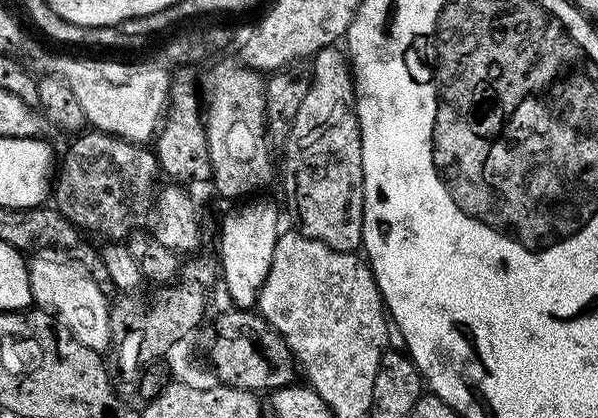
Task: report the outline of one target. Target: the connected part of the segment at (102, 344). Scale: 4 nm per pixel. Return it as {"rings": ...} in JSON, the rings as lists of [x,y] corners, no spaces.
{"rings":[[[54,255],[58,257],[30,257],[28,264],[30,266],[30,286],[34,296],[34,305],[43,309],[55,318],[61,328],[67,329],[75,339],[84,343],[84,347],[92,347],[92,351],[105,354],[106,348],[112,345],[110,326],[111,302],[106,302],[106,293],[103,286],[93,275],[87,271],[85,265],[71,259],[66,255]]]}

